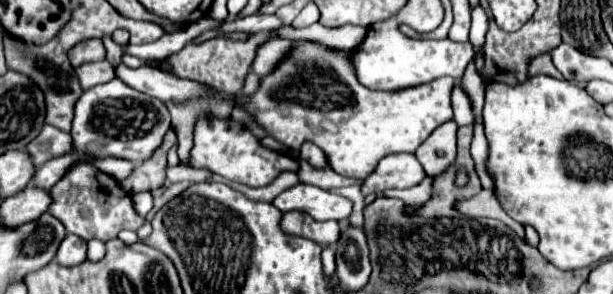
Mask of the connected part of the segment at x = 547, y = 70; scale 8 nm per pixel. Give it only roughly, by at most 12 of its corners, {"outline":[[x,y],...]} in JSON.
{"outline":[[550,54],[530,60],[530,76],[548,74],[562,78],[550,60]]}

